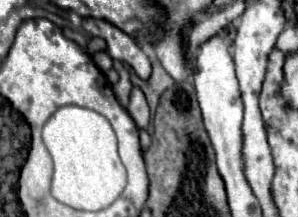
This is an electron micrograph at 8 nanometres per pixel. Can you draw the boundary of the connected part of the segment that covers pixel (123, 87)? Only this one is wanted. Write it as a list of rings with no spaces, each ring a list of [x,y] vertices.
[[[116,61],[116,69],[118,69],[118,73],[120,73],[120,81],[112,87],[112,91],[114,91],[114,95],[116,95],[116,99],[120,101],[120,105],[122,107],[128,107],[128,101],[130,101],[130,91],[132,91],[132,85],[130,85],[130,79],[128,79],[128,73],[120,67],[122,63],[120,61]]]

